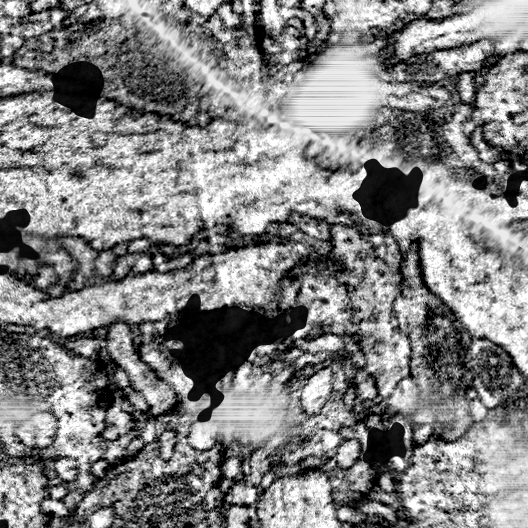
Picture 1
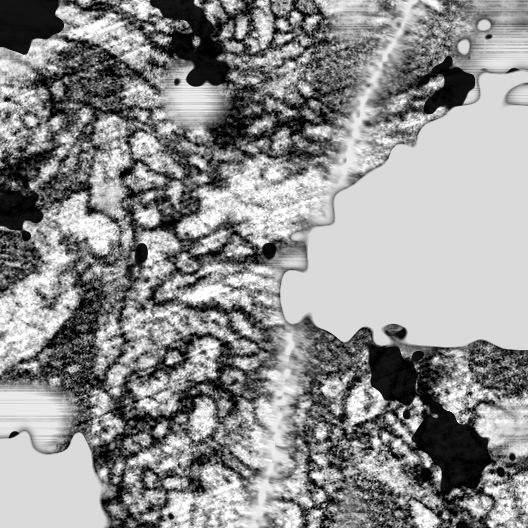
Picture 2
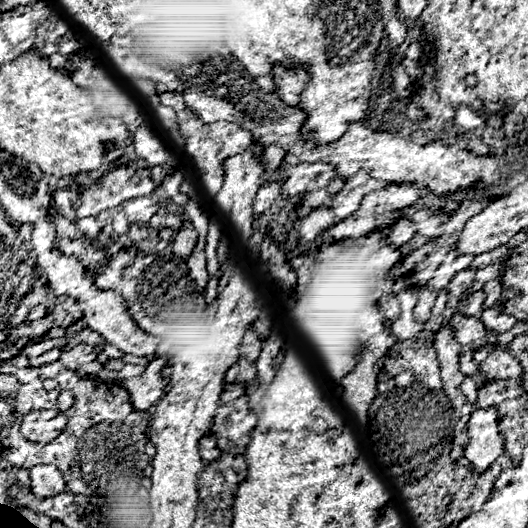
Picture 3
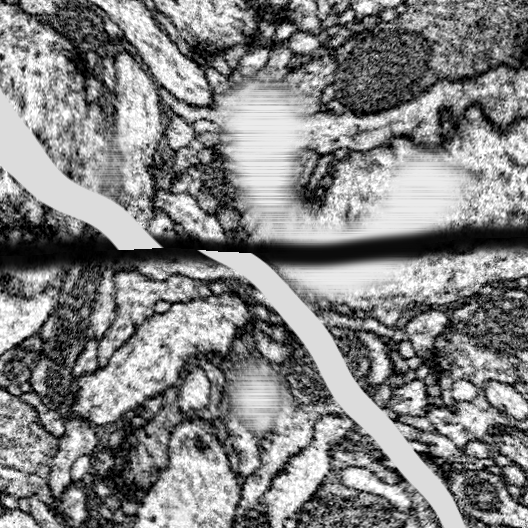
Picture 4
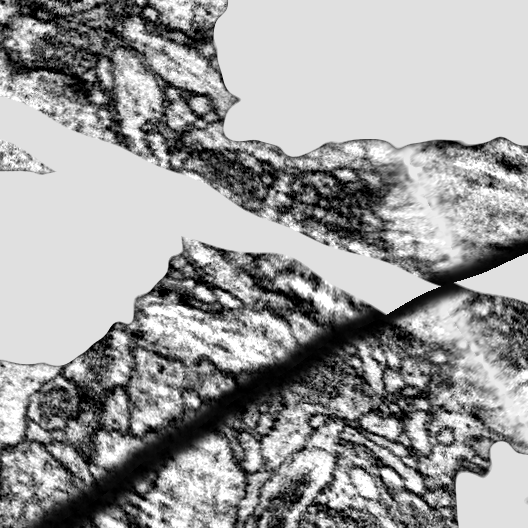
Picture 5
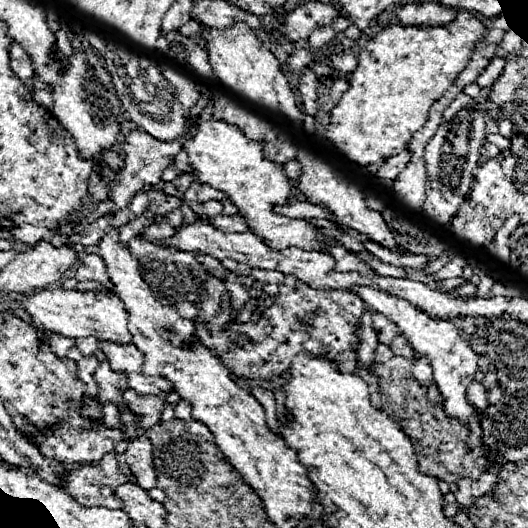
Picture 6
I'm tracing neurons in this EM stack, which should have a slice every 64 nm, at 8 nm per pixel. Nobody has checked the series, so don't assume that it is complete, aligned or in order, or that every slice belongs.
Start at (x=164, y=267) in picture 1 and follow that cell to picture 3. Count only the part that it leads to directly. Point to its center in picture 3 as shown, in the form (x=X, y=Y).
(x=249, y=348)

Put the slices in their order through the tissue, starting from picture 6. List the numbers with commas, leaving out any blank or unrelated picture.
6, 5, 4, 3, 2, 1

